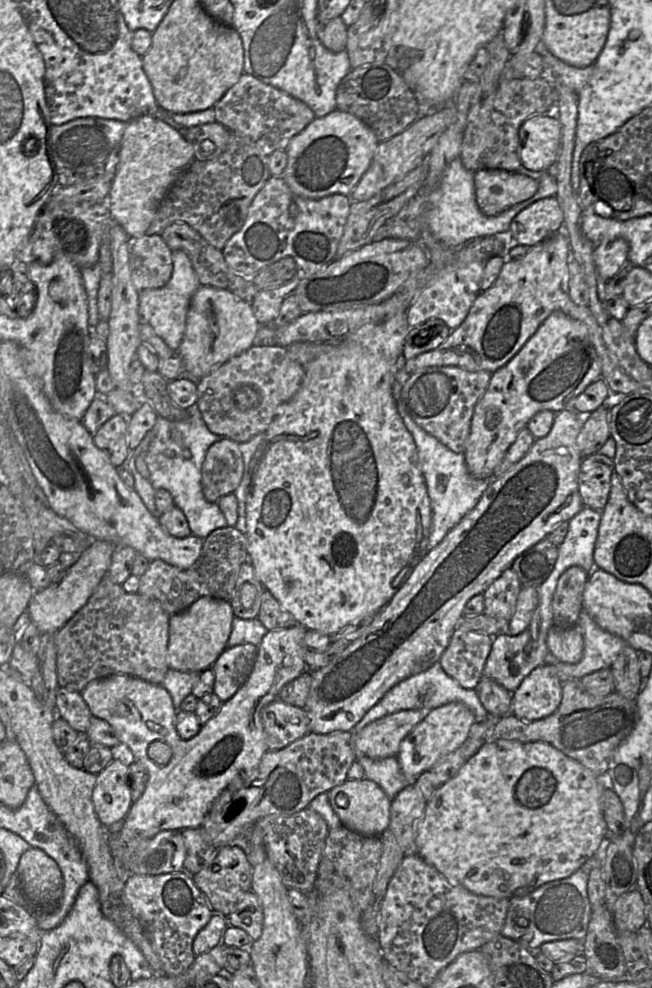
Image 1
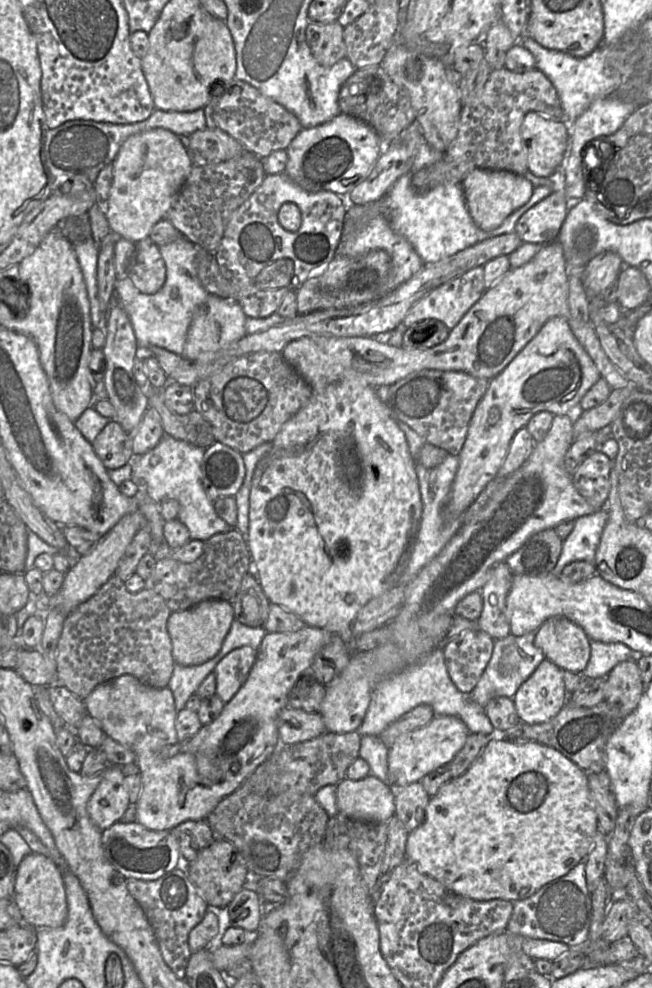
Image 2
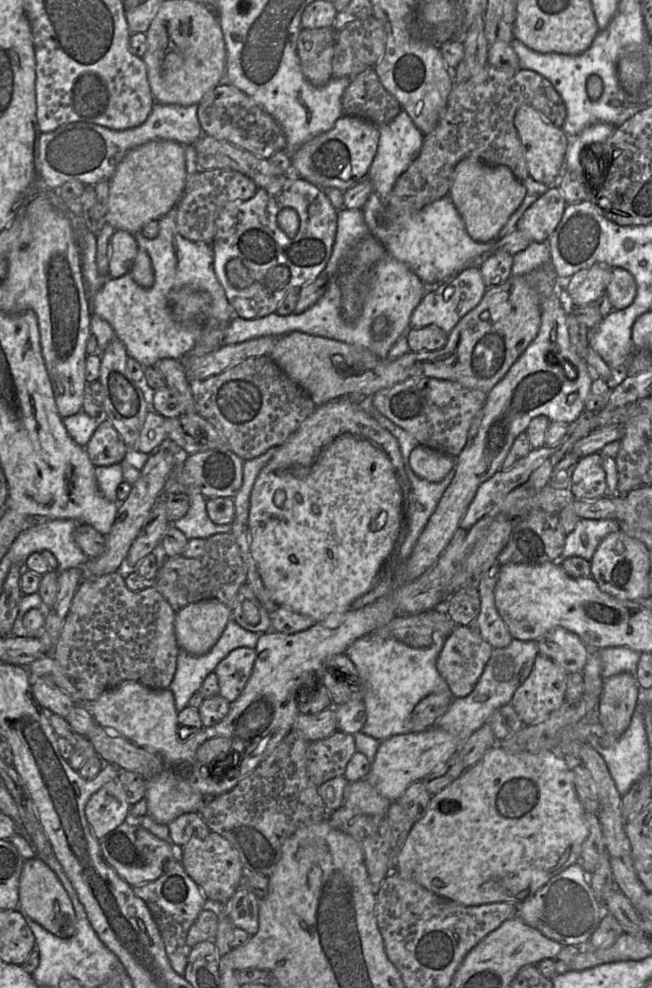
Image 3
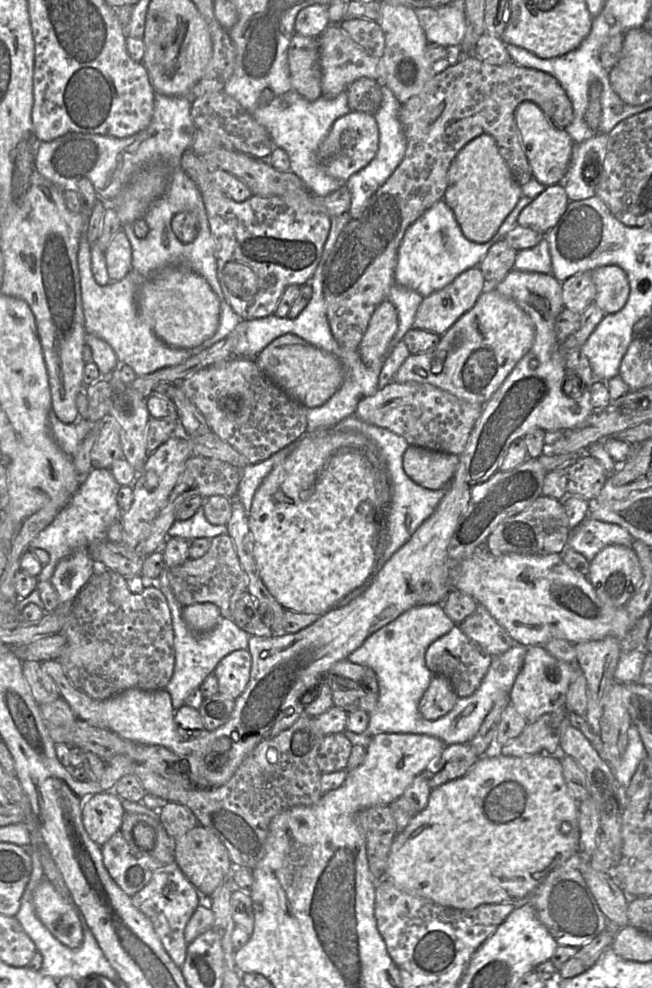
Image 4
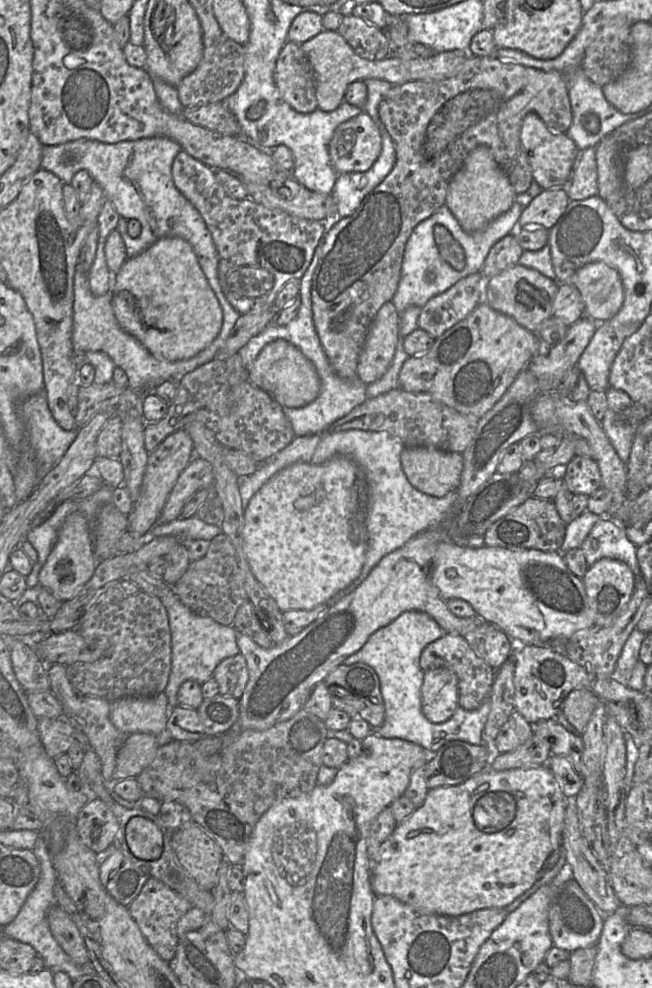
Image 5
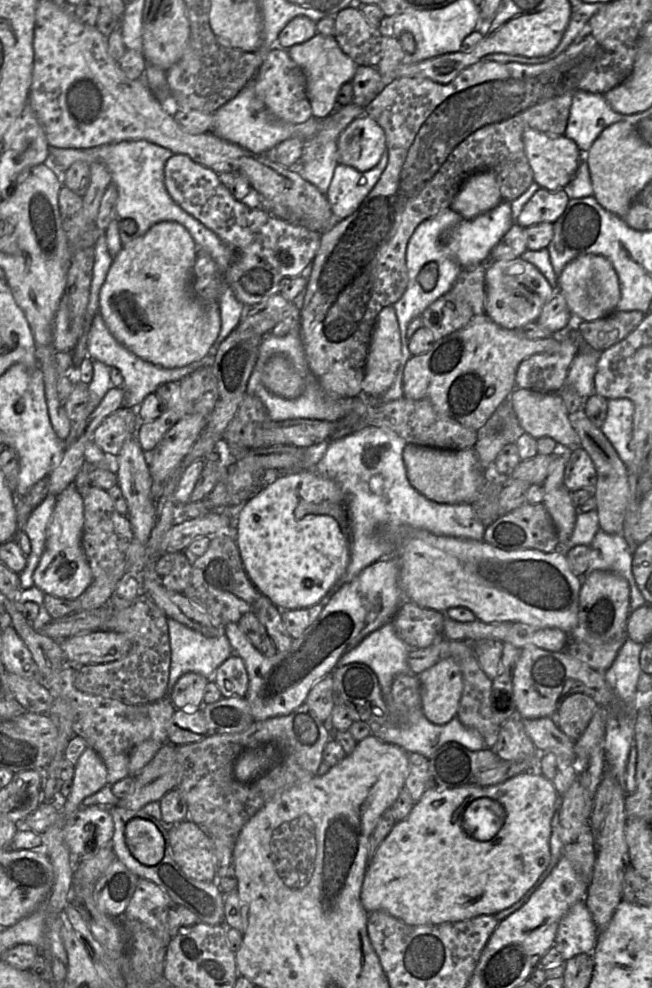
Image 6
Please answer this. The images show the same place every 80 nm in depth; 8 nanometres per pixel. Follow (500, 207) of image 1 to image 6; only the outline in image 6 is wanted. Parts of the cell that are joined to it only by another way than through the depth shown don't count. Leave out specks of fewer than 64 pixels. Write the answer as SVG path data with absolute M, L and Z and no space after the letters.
M485 170L472 174L463 182L450 208L464 219L473 219L502 201L496 174Z

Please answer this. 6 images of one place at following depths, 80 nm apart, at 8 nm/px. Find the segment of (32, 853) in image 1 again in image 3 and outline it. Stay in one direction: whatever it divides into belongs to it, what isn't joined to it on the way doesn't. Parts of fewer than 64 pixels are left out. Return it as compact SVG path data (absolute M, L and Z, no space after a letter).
M38 857L27 859L23 864L18 910L60 938L69 938L75 934L77 920L72 901L55 872Z

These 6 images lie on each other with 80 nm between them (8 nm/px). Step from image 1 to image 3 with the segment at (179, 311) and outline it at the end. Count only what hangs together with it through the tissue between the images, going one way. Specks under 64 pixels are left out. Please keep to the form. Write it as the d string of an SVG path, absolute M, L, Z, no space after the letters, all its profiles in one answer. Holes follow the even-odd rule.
M173 206L165 215L157 220L159 231L155 238L148 239L141 232L133 234L138 247L145 250L151 259L155 276L153 286L149 288L139 286L129 272L119 278L107 277L107 280L94 294L91 301L91 315L98 315L106 320L111 325L115 337L125 345L129 358L135 359L144 368L155 366L159 360L164 358L180 359L196 346L203 333L204 323L206 323L205 327L226 326L236 316L215 274L212 245L203 241L190 241L183 238L177 230L175 223L176 215L177 208ZM181 287L201 289L209 293L211 304L202 313L202 317L197 316L187 321L176 319L176 315L173 313L174 302L172 294Z

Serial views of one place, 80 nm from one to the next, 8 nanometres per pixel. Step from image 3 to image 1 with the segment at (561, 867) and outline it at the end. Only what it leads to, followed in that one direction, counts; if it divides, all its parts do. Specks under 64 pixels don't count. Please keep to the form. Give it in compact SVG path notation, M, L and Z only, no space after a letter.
M489 740L459 770L457 775L439 786L427 801L424 816L418 825L413 851L435 867L451 883L465 887L470 892L496 898L523 897L538 887L567 878L577 871L600 848L604 848L607 825L600 808L600 799L606 786L605 779L595 776L578 761L545 742L519 742L515 740Z

